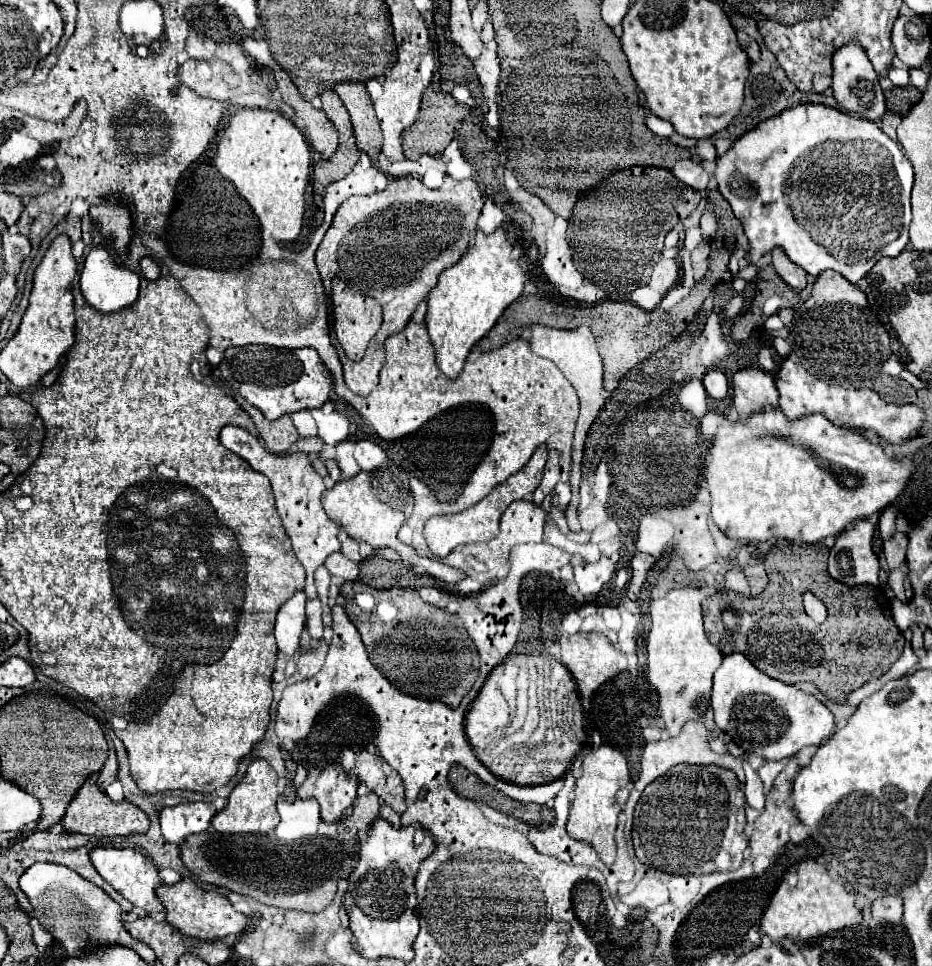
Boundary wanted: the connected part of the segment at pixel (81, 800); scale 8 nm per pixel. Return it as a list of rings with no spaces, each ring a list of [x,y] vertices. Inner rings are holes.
[[[90,780],[78,790],[76,798],[70,802],[64,818],[62,818],[62,828],[68,834],[90,834],[90,836],[128,836],[128,834],[144,834],[148,832],[150,820],[146,814],[138,808],[132,806],[130,802],[122,800],[118,804],[110,802],[110,798],[104,794],[104,790],[98,784],[92,784]]]

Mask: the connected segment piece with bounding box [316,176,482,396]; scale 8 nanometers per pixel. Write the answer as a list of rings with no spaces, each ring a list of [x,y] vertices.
[[[452,176],[444,178],[444,184],[438,190],[426,188],[420,180],[392,180],[384,192],[376,192],[370,196],[350,196],[334,214],[332,226],[328,228],[324,240],[316,250],[316,268],[320,272],[326,296],[330,294],[330,282],[340,278],[350,288],[356,286],[360,294],[374,298],[382,306],[382,326],[374,340],[370,340],[366,354],[362,360],[352,362],[344,350],[338,348],[338,340],[334,332],[330,332],[330,340],[338,352],[338,358],[344,368],[344,382],[356,394],[370,394],[376,388],[380,366],[384,364],[384,340],[408,324],[414,308],[428,296],[428,292],[436,286],[438,276],[448,266],[454,266],[460,256],[470,246],[470,236],[476,232],[476,220],[482,210],[482,194],[474,180],[454,180]]]

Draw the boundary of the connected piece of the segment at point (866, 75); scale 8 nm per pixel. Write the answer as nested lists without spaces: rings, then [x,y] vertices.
[[[846,44],[840,50],[836,50],[836,54],[832,58],[832,66],[834,66],[832,92],[834,92],[834,98],[840,104],[840,108],[846,112],[860,114],[860,118],[880,122],[886,114],[884,92],[878,84],[878,74],[874,72],[874,66],[868,60],[868,56],[864,54],[864,50],[860,50],[860,46],[856,46],[856,44]]]

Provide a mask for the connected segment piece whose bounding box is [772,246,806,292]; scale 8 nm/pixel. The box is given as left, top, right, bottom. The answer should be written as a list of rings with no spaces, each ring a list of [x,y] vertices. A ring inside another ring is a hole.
[[[776,246],[774,250],[772,250],[772,266],[774,266],[774,270],[778,272],[778,276],[788,284],[788,286],[792,286],[794,290],[804,290],[806,288],[806,272],[800,268],[800,266],[796,266],[794,262],[790,262],[788,260],[788,256],[784,254],[784,250],[780,248],[780,246]]]

